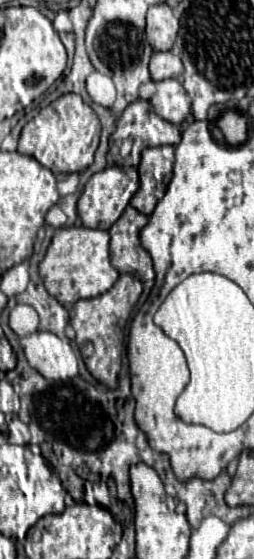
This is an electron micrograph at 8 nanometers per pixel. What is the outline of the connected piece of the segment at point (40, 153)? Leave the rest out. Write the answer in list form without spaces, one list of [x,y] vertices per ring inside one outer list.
[[[64,94],[34,116],[20,134],[18,152],[34,156],[52,172],[82,172],[94,162],[94,152],[100,140],[100,120],[96,112],[78,96]]]

